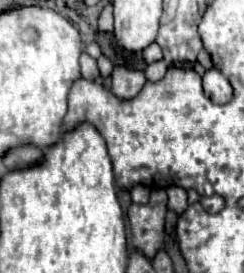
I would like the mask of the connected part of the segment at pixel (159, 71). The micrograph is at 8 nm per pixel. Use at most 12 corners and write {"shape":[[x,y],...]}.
{"shape":[[155,61],[145,69],[147,81],[159,81],[169,67]]}

